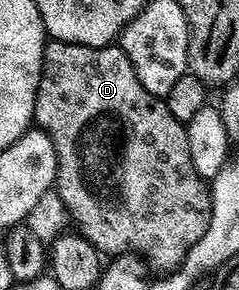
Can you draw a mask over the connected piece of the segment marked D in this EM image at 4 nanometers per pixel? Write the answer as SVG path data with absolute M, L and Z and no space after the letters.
M51 39L43 49L43 76L37 89L35 98L35 118L38 130L46 133L53 141L55 152L57 153L57 173L55 174L54 190L58 191L61 201L67 206L70 218L75 221L78 234L84 239L88 239L104 256L114 257L127 252L135 252L142 255L150 263L152 268L160 267L160 272L170 273L189 253L197 241L205 233L205 229L211 220L211 196L204 182L196 174L189 157L189 137L184 124L169 113L166 98L149 93L141 81L137 81L137 73L125 57L125 53L117 46L90 47L89 45L77 45L76 43L66 43L60 39Z

